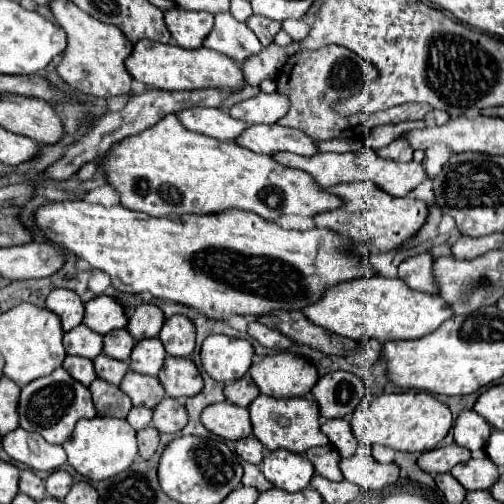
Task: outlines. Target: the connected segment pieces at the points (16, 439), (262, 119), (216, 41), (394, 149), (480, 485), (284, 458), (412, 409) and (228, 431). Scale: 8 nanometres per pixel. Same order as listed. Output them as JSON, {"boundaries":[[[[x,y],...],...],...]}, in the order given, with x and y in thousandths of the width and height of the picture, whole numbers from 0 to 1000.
{"boundaries":[[[[42,847],[6,863],[6,891],[22,911],[50,919],[69,935],[109,935],[133,915],[121,883],[101,883],[81,863],[69,863]]],[[[514,185],[498,196],[474,200],[462,212],[446,216],[458,232],[478,236],[486,244],[546,244],[550,236],[558,236],[573,216],[573,200],[569,192],[554,188],[554,185]]],[[[458,26],[427,30],[423,62],[407,73],[403,89],[466,117],[474,129],[522,97],[510,69],[486,46],[470,42]]],[[[788,276],[776,288],[768,288],[760,296],[748,296],[744,304],[760,315],[780,315],[780,319],[796,319],[796,323],[808,323],[819,312],[819,296],[812,292],[812,284],[804,276]]],[[[935,907],[927,919],[911,919],[899,927],[895,942],[927,970],[970,970],[986,946],[990,946],[990,927],[970,911],[970,907]]],[[[565,891],[530,899],[518,935],[530,946],[530,954],[538,954],[546,966],[562,974],[597,974],[613,966],[613,954],[625,942],[621,919],[613,919],[609,907]]],[[[804,776],[804,780],[760,780],[744,788],[728,815],[720,819],[720,835],[704,835],[700,819],[700,859],[712,875],[724,875],[732,883],[768,883],[788,895],[815,895],[815,899],[839,899],[859,887],[891,859],[899,843],[895,812],[867,796],[847,776]]],[[[450,796],[411,808],[399,819],[399,839],[419,859],[427,859],[442,871],[454,871],[454,875],[470,875],[470,871],[494,867],[502,859],[494,815],[474,804],[450,800]]]]}

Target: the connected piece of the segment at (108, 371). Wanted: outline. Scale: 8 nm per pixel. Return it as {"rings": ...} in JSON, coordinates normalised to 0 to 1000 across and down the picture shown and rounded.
{"rings":[[[204,700],[188,708],[185,724],[188,724],[192,748],[204,752],[204,756],[212,756],[212,760],[220,760],[220,764],[236,764],[240,752],[244,752],[244,744],[256,736],[252,720],[232,716],[232,712],[220,712],[220,708],[204,704]]]}

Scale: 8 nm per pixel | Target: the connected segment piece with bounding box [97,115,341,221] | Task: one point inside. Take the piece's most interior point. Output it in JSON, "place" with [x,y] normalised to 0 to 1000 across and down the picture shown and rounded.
{"place":[331,337]}

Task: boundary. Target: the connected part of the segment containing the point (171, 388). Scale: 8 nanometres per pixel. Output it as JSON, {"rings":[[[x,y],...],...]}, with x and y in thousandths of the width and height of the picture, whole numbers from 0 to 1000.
{"rings":[[[331,708],[323,732],[315,736],[315,756],[331,784],[347,792],[383,788],[403,772],[403,748],[379,712]]]}

